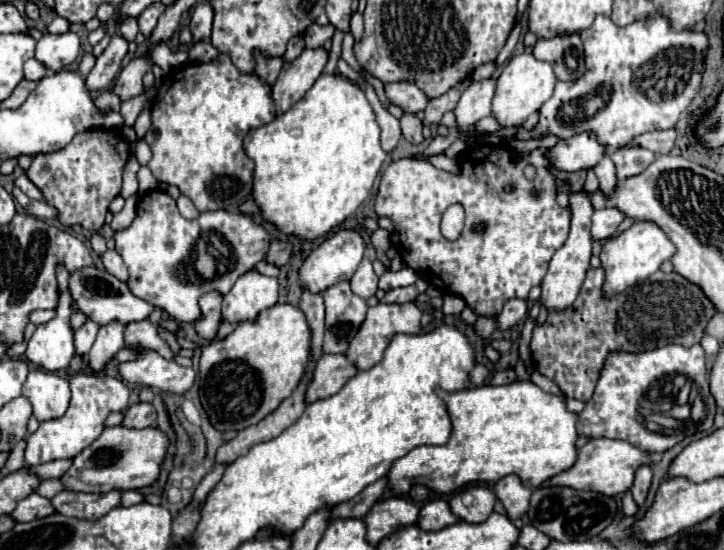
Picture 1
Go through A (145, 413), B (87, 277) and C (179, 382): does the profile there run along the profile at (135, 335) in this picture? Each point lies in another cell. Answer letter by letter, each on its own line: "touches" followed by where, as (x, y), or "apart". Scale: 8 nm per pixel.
A: apart
B: touches (137, 320)
C: touches (155, 351)

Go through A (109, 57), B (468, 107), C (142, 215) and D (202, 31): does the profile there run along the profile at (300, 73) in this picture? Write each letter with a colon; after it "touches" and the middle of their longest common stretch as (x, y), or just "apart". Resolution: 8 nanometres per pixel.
A: apart
B: apart
C: apart
D: apart

